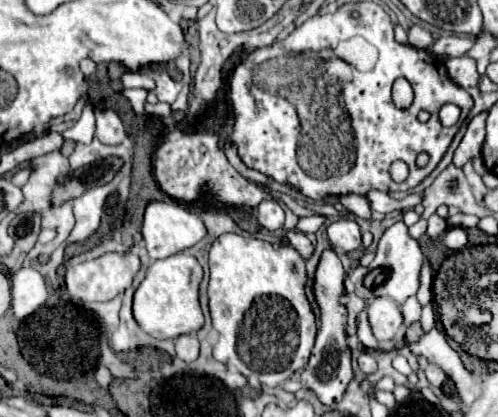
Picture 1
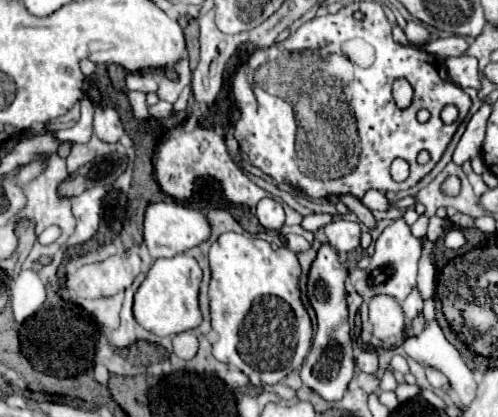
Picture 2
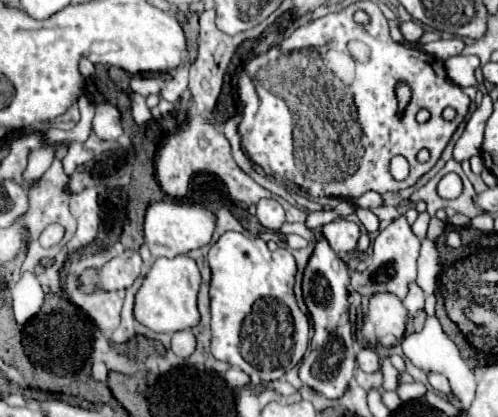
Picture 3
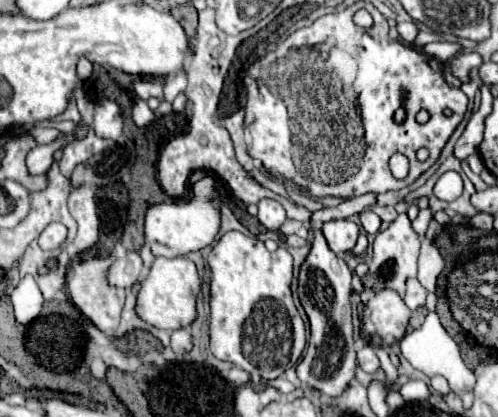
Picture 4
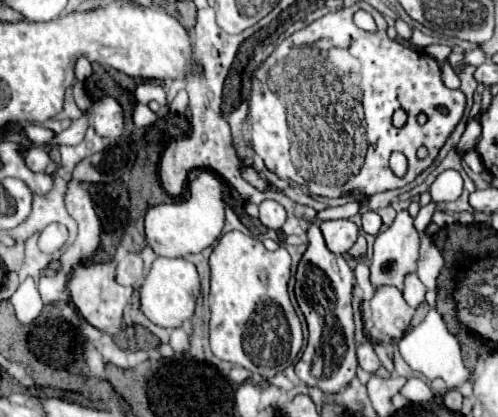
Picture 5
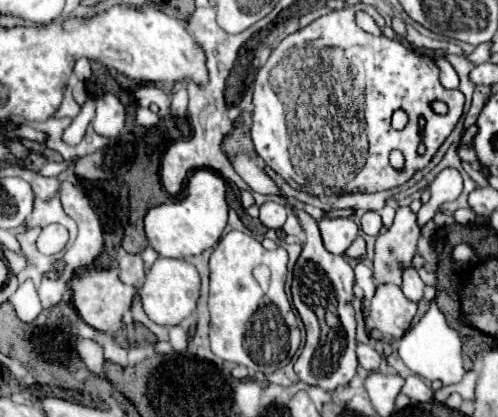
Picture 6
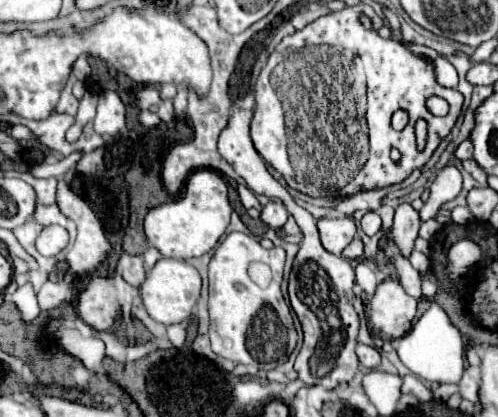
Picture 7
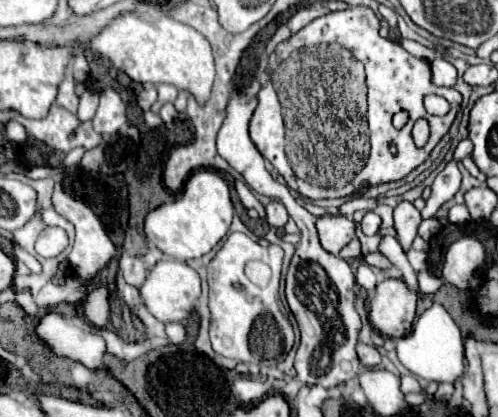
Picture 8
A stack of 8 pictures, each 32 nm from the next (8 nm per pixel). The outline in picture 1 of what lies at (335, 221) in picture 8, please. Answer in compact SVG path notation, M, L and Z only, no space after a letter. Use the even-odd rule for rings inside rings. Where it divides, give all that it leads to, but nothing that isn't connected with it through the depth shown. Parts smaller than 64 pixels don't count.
M340 218L338 222L328 226L326 234L330 238L330 244L334 248L344 250L344 252L354 252L362 246L362 234L360 234L360 228L354 220Z

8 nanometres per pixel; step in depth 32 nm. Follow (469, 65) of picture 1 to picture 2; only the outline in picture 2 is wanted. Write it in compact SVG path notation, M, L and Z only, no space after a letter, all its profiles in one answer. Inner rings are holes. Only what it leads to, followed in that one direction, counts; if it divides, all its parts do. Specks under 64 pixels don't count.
M456 56L456 58L446 58L446 68L448 76L452 82L456 82L462 88L480 88L478 80L478 64L472 60L472 56Z

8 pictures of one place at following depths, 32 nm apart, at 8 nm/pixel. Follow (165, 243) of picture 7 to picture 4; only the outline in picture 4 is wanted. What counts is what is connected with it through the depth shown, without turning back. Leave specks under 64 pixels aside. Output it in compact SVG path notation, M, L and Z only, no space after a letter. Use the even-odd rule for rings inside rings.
M210 176L200 180L198 184L191 184L193 193L190 200L176 200L176 202L160 202L148 208L146 212L146 244L150 246L154 256L176 258L188 252L202 250L208 246L220 230L219 184Z

